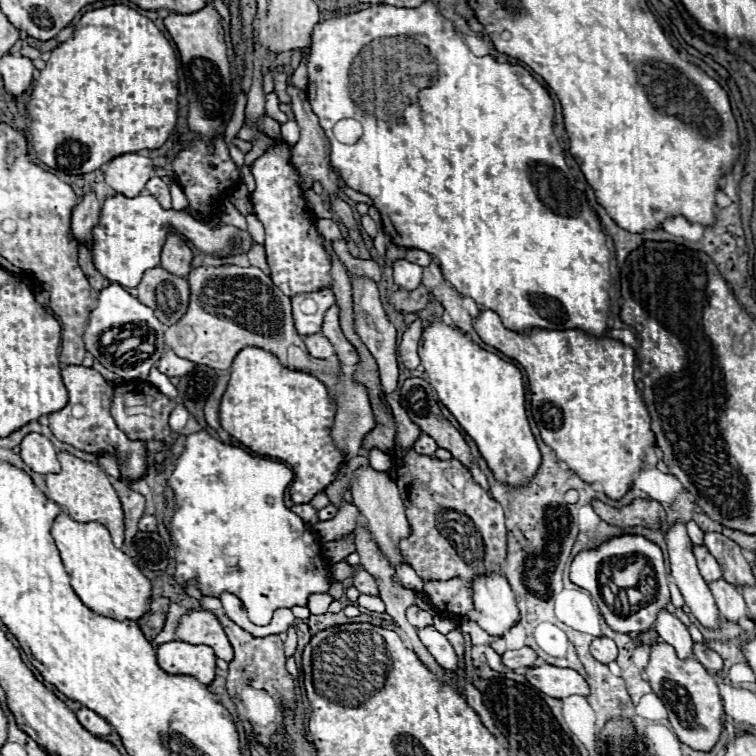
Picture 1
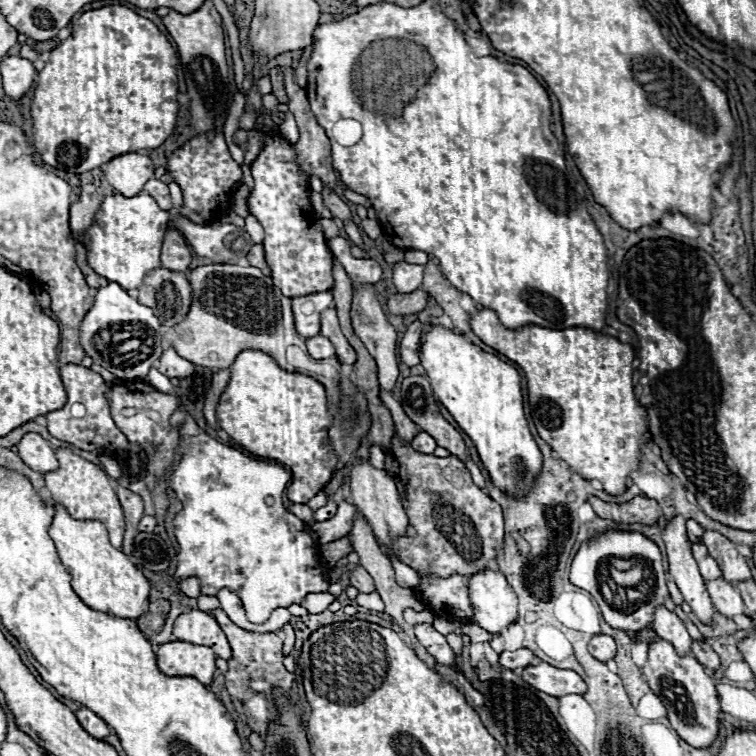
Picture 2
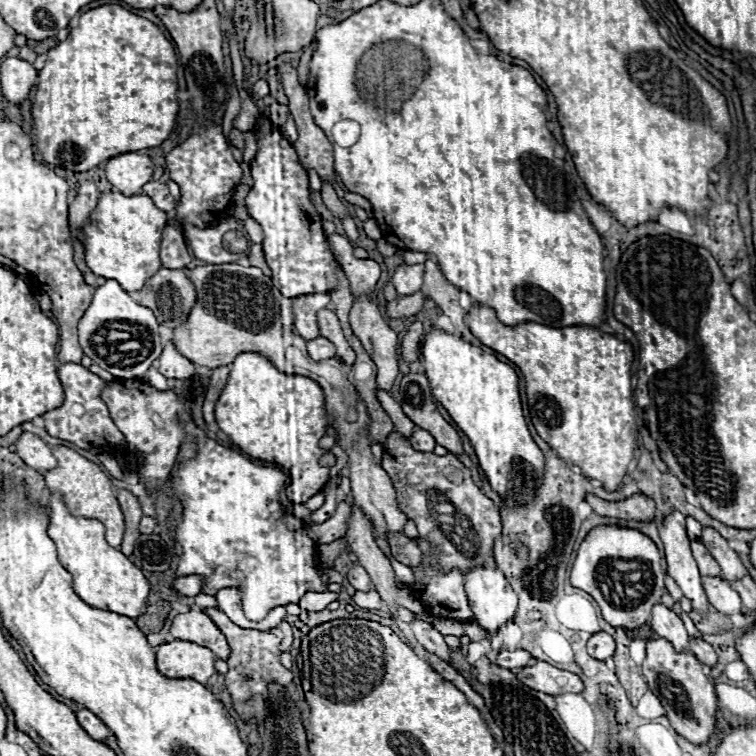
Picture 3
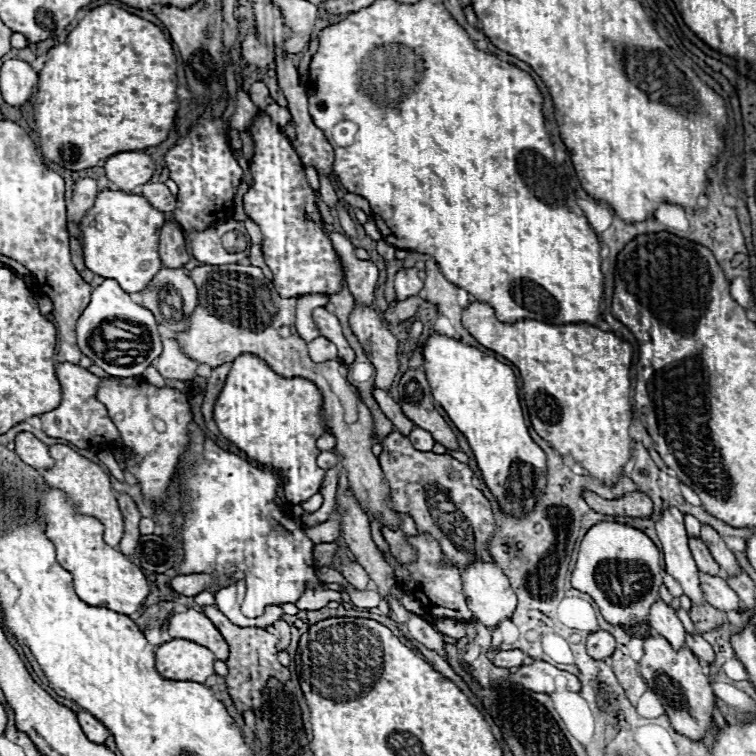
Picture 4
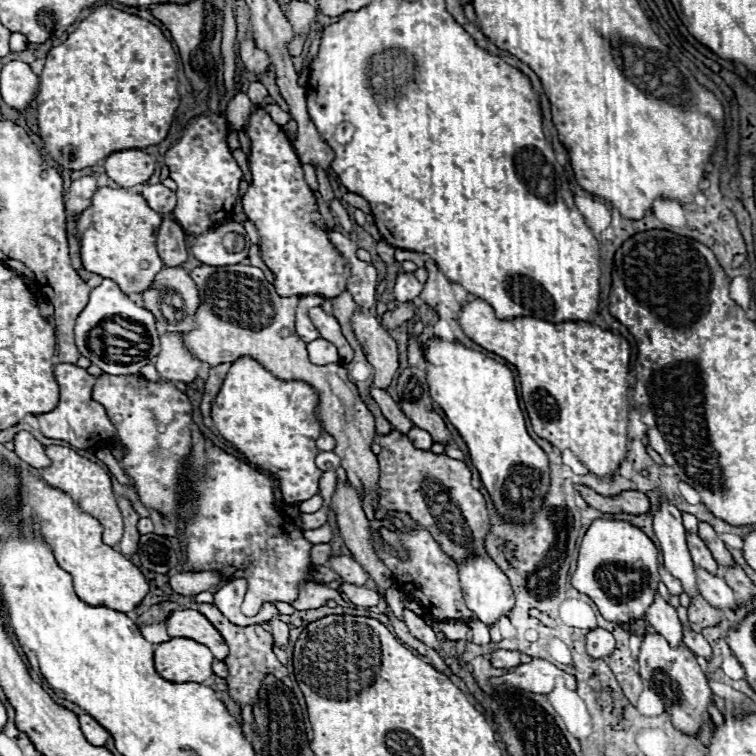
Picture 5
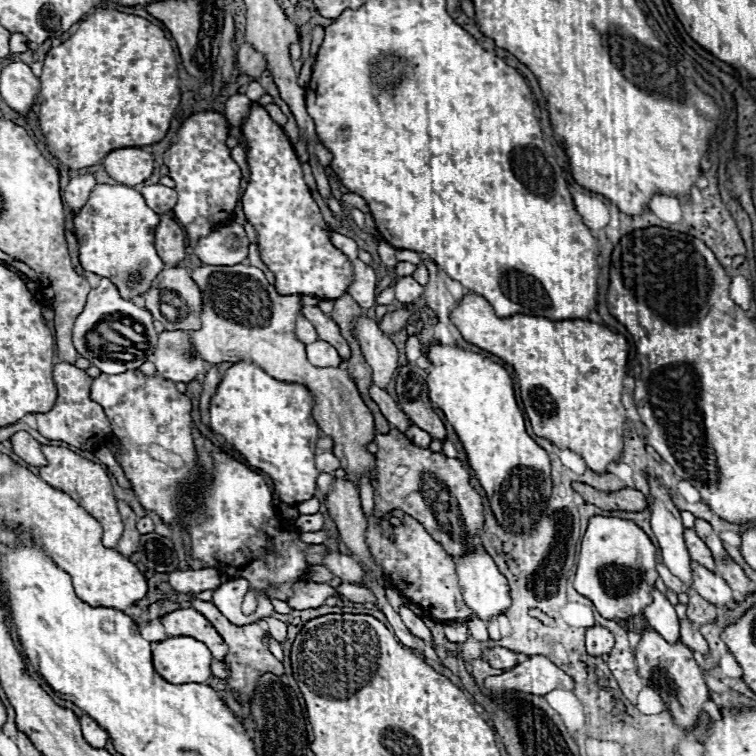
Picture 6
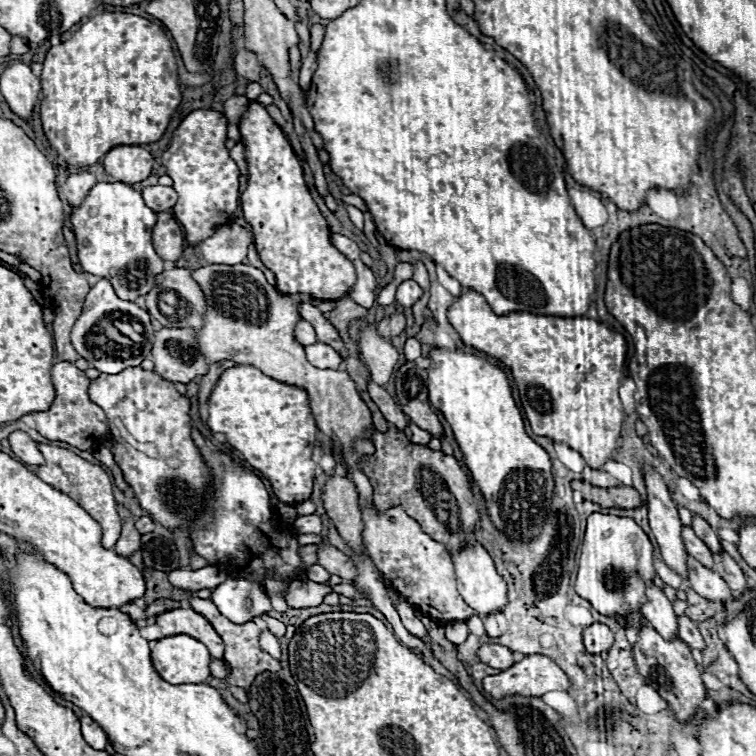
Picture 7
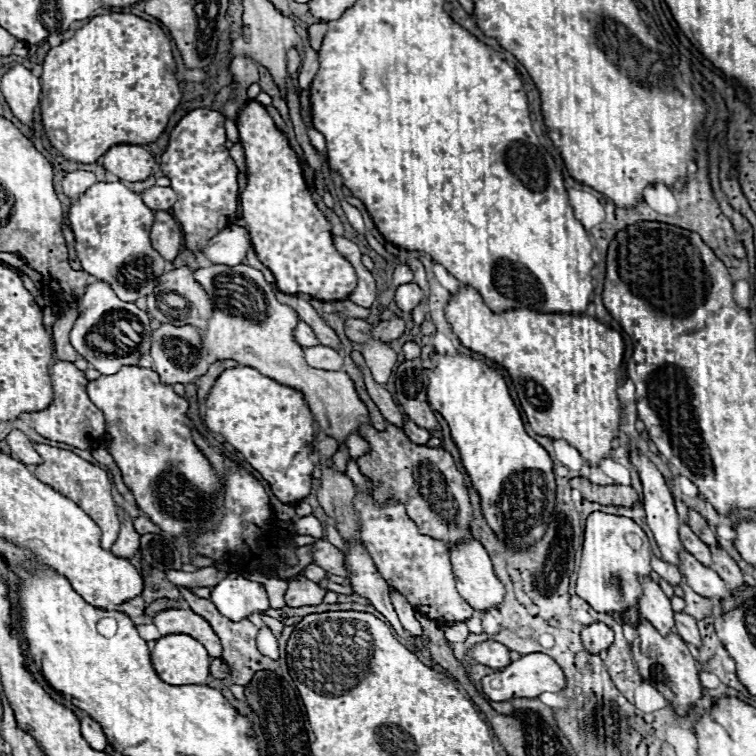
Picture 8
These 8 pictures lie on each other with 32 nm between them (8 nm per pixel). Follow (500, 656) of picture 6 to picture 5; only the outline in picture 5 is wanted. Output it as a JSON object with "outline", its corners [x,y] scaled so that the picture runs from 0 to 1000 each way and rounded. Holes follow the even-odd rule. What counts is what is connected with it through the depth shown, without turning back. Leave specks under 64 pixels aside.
{"outline":[[[653,860],[648,876],[653,884],[680,884],[680,878],[690,878],[690,862],[685,862],[685,860]]]}

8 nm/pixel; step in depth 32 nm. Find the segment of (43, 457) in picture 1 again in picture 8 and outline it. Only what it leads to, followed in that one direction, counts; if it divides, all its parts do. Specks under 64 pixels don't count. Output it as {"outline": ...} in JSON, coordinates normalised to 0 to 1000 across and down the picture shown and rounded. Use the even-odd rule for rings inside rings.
{"outline":[[[16,569],[8,579],[11,590],[13,590],[13,598],[21,608],[26,608],[29,614],[42,614],[42,616],[50,616],[56,611],[56,606],[50,603],[50,598],[45,595],[45,585],[26,569]]]}

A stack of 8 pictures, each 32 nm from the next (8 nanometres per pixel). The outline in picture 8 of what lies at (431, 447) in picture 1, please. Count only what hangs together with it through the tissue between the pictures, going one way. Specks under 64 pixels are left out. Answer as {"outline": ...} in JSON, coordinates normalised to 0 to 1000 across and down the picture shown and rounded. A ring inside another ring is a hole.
{"outline":[[[537,556],[534,571],[537,571],[537,577],[540,577],[548,587],[563,587],[563,585],[569,582],[569,571],[561,569],[561,566],[556,566],[556,563],[550,563],[545,556]]]}

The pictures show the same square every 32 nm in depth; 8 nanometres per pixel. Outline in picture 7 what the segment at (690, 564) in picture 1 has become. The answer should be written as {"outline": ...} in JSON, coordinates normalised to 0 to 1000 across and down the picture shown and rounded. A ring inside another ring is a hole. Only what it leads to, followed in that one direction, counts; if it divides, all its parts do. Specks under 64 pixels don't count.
{"outline":[[[852,616],[852,635],[854,635],[854,672],[857,672],[857,688],[860,698],[870,714],[876,741],[899,759],[902,767],[910,767],[910,751],[907,751],[907,725],[902,720],[902,690],[897,683],[897,672],[886,659],[886,651],[881,640],[876,638],[876,630],[868,627],[860,616]]]}

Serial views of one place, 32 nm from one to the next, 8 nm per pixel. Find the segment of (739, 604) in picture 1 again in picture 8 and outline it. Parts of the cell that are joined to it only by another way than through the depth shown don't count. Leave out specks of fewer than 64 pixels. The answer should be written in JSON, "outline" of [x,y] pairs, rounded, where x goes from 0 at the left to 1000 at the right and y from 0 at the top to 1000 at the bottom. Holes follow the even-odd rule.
{"outline":[[[902,730],[899,735],[902,735],[905,767],[918,783],[923,783],[931,791],[942,791],[942,794],[955,794],[960,791],[960,786],[966,788],[966,778],[960,780],[958,767],[942,751],[926,746],[910,730]]]}

